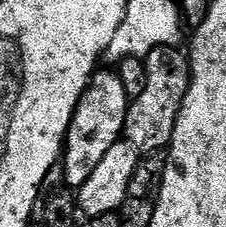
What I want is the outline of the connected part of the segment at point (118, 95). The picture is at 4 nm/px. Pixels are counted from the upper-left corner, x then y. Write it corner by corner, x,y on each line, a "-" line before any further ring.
94,72
89,86
77,104
73,121
69,124
69,131
65,135
63,150
63,169
65,165
64,184
76,191
91,179
91,171
99,167
99,162
116,141
122,140
125,132
125,116
129,110
130,97
123,91
123,83
117,78
116,72

